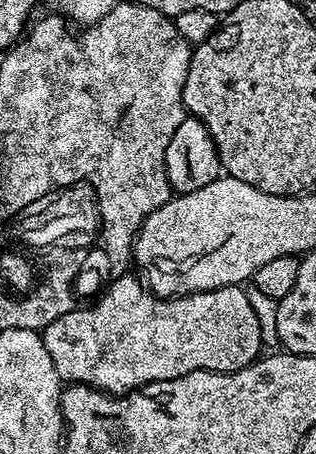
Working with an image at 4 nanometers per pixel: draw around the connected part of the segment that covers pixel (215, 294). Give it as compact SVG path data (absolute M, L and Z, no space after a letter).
M131 274L114 278L94 301L87 304L92 306L84 310L71 310L68 314L67 311L60 313L53 324L41 331L45 348L49 348L49 356L53 356L53 364L64 383L91 386L94 390L126 396L143 389L150 382L173 380L198 370L232 374L234 370L250 366L260 357L264 349L261 324L242 285L222 286L200 294L165 299L155 297L138 277L135 279Z

